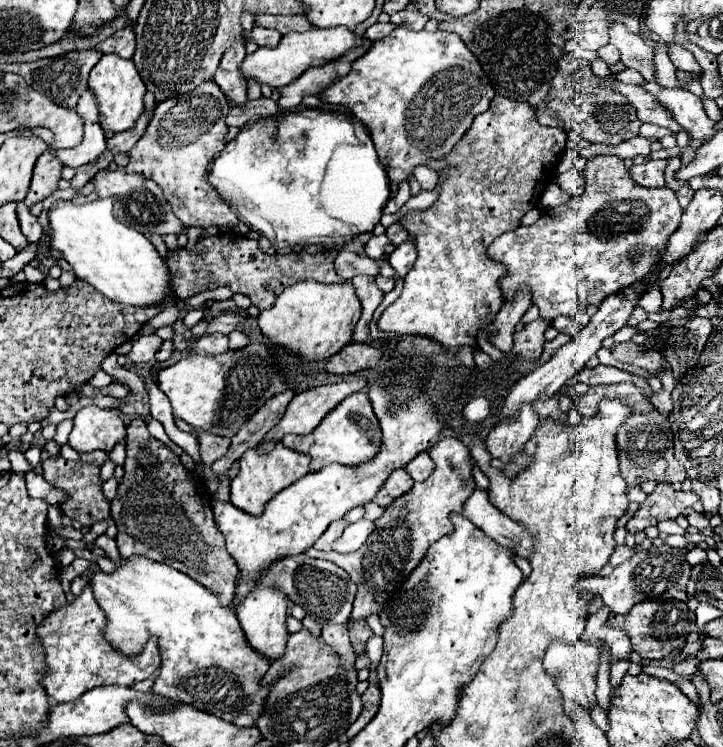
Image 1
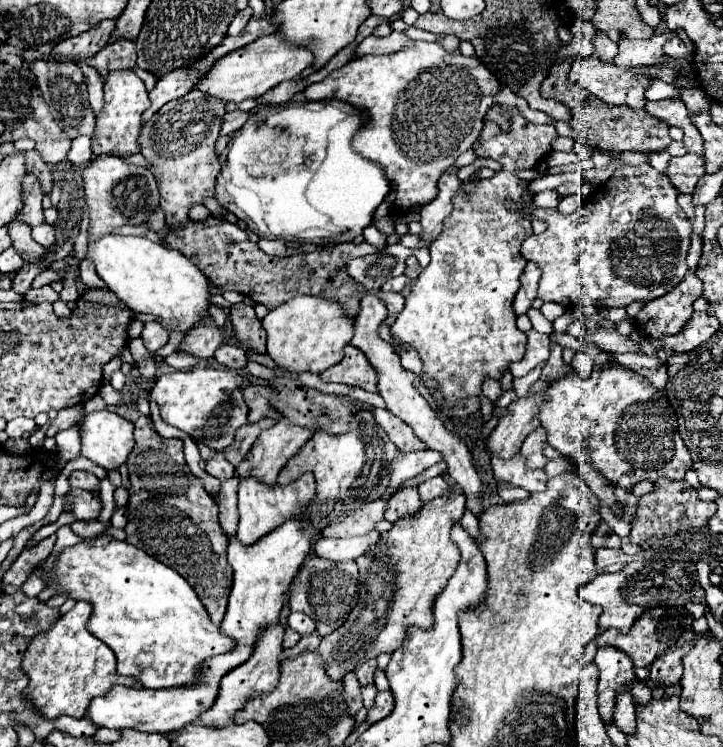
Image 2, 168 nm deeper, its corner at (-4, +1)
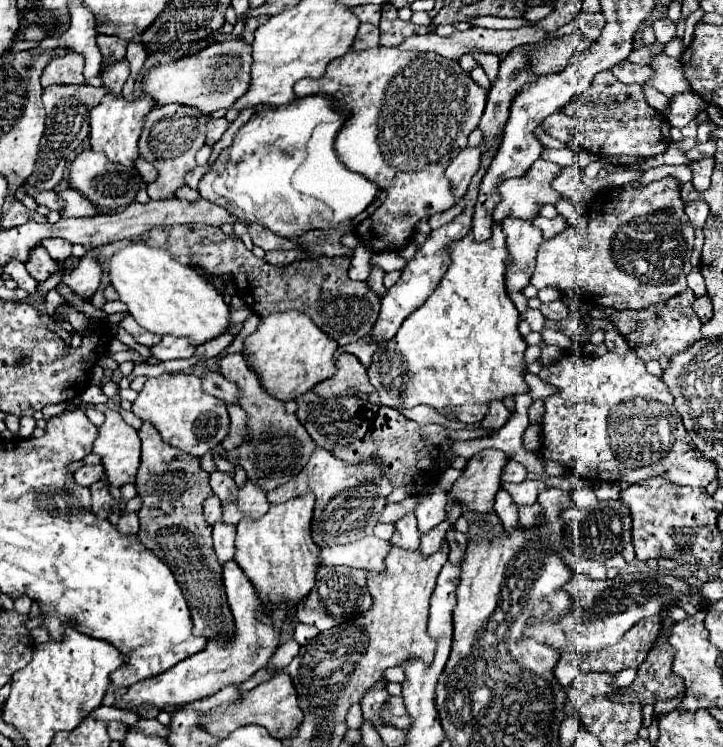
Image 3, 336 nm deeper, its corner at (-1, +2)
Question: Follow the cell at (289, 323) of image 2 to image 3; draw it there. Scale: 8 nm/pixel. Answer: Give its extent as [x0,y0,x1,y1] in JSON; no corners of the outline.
[244,310,336,402]

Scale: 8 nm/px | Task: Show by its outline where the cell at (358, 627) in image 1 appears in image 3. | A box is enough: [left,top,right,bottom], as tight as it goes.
[362,682,388,724]

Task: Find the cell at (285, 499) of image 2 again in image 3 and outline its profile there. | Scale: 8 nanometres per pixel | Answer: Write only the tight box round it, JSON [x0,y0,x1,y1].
[234,492,320,610]

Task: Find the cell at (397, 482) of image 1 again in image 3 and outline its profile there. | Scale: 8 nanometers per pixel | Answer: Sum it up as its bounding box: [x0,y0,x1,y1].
[390,512,422,550]

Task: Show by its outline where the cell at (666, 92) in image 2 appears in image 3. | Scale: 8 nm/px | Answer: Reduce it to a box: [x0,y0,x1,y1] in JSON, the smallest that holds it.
[668,92,706,128]

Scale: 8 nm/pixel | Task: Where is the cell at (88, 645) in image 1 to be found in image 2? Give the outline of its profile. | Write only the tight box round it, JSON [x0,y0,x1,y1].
[23,601,139,719]

